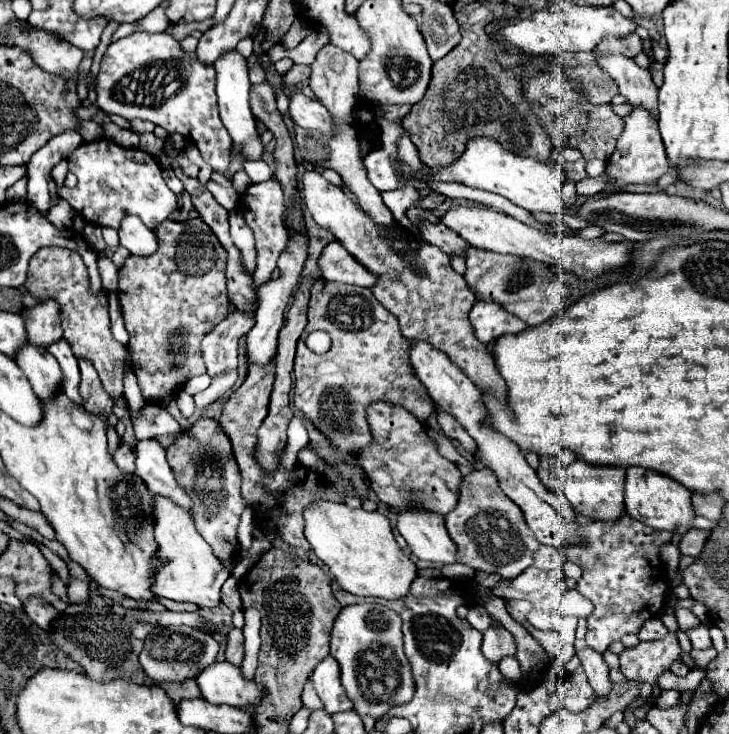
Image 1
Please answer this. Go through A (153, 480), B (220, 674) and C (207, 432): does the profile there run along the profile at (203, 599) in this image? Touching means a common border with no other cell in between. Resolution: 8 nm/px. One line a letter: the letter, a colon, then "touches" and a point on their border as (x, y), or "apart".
A: touches (173, 501)
B: apart
C: touches (205, 539)

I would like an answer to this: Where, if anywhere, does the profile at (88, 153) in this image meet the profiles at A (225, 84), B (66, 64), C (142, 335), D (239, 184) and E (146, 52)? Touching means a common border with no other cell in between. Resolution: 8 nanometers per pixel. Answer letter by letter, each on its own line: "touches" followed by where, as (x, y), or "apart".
A: apart
B: apart
C: touches (161, 222)
D: apart
E: apart

